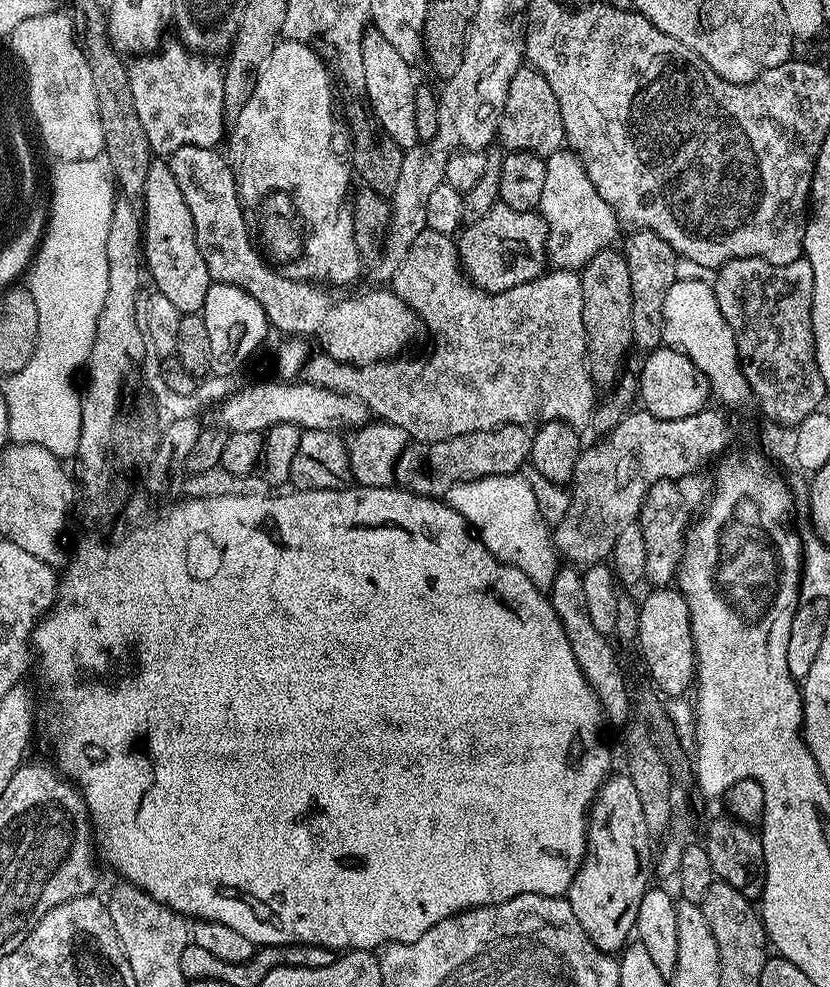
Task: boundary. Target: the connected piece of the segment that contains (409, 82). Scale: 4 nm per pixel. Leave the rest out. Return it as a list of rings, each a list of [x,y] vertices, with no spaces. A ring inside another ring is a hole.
[[[369,30],[364,33],[362,38],[362,74],[364,75],[362,92],[365,94],[363,95],[366,97],[368,107],[372,110],[372,115],[382,126],[382,130],[386,130],[386,134],[390,134],[390,138],[394,138],[394,142],[398,142],[398,146],[405,150],[413,148],[418,143],[418,129],[414,122],[414,94],[418,81],[412,72],[415,72],[413,65],[408,64],[406,58],[402,58],[402,54],[398,54],[398,50],[390,46],[390,42],[386,42],[381,32]]]

